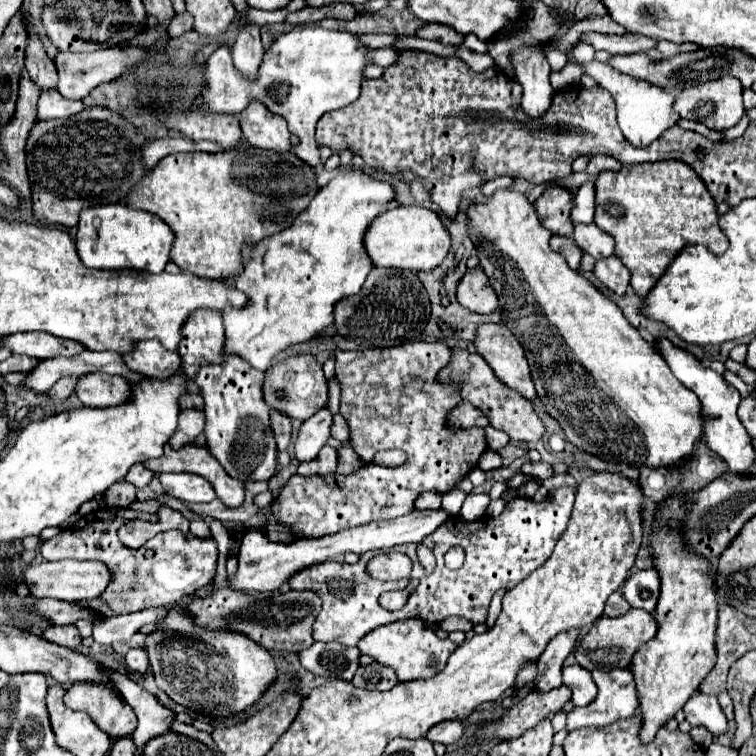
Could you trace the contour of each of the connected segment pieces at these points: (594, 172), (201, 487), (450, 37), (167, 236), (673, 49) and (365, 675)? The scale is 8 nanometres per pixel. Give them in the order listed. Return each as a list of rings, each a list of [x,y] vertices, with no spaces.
[[[596,154],[596,156],[590,158],[590,164],[586,168],[586,174],[590,178],[596,178],[604,170],[620,170],[620,168],[622,168],[622,164],[616,158],[606,156],[606,154]]]
[[[160,474],[160,482],[166,494],[184,502],[212,502],[216,498],[210,482],[196,474]]]
[[[424,24],[422,28],[418,28],[416,36],[426,38],[426,40],[438,40],[444,44],[462,44],[462,36],[450,28],[450,26],[442,26],[442,24]]]
[[[120,204],[108,206],[92,206],[82,210],[78,232],[76,232],[76,248],[84,266],[94,270],[142,270],[150,274],[164,272],[168,264],[168,252],[172,248],[174,234],[170,226],[158,216],[134,210]]]
[[[658,42],[652,50],[648,50],[646,54],[654,60],[662,60],[662,58],[670,58],[680,52],[679,45],[673,42]]]
[[[378,662],[360,666],[352,680],[352,684],[356,688],[366,688],[366,690],[390,690],[396,682],[398,682],[398,678],[396,678],[394,670],[378,664]]]

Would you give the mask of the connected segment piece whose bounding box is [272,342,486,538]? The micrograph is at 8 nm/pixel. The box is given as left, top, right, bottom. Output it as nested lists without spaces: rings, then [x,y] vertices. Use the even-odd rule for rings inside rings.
[[[408,342],[394,348],[366,348],[366,350],[336,350],[336,378],[342,384],[340,414],[350,426],[350,444],[354,452],[368,462],[354,474],[340,476],[292,476],[280,496],[272,506],[274,516],[288,526],[296,536],[320,538],[326,534],[336,534],[338,530],[362,526],[378,520],[392,520],[414,510],[414,500],[422,492],[448,492],[452,490],[462,476],[476,468],[480,454],[486,450],[486,438],[482,428],[470,428],[460,432],[450,432],[444,428],[444,418],[450,408],[460,402],[458,388],[438,382],[438,370],[450,360],[450,348],[442,342]],[[388,448],[402,448],[408,458],[402,466],[388,468],[372,464],[374,454]]]

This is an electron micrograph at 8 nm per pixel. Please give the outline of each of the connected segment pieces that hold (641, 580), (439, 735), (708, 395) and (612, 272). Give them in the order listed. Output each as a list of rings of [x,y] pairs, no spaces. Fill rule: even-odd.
[[[638,570],[622,584],[622,596],[632,608],[652,612],[658,600],[658,574],[656,570]]]
[[[442,722],[438,726],[434,726],[426,738],[430,742],[440,742],[440,744],[456,744],[464,734],[464,726],[460,722]]]
[[[660,336],[656,340],[656,344],[660,346],[660,354],[666,360],[666,364],[670,366],[670,370],[674,372],[674,376],[698,396],[700,406],[702,406],[702,416],[706,420],[706,422],[702,422],[702,432],[704,432],[706,444],[720,458],[724,458],[724,462],[728,464],[728,470],[732,470],[732,472],[750,472],[752,464],[754,464],[754,448],[750,444],[750,436],[746,434],[746,428],[742,426],[742,422],[738,420],[738,414],[736,414],[736,408],[738,408],[738,402],[740,402],[740,392],[734,386],[730,386],[724,380],[724,376],[720,376],[712,368],[704,366],[690,352],[674,346],[670,340]]]
[[[612,254],[612,256],[608,256],[608,258],[596,260],[594,276],[596,276],[606,288],[610,288],[610,290],[616,292],[616,294],[624,294],[626,288],[628,288],[628,282],[630,282],[630,272],[626,270],[626,266],[622,264],[622,260],[620,260],[616,254]]]

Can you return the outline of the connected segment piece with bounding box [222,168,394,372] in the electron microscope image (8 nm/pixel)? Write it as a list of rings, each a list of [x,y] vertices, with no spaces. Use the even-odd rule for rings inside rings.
[[[350,168],[340,170],[336,178],[332,178],[320,192],[312,198],[306,210],[298,214],[290,228],[272,234],[260,242],[250,242],[242,248],[242,272],[236,274],[234,288],[244,292],[248,302],[244,306],[226,306],[222,310],[224,318],[224,354],[236,354],[250,362],[256,370],[266,370],[272,362],[290,346],[308,342],[318,336],[324,328],[334,322],[334,304],[340,298],[358,294],[368,272],[372,270],[372,262],[362,248],[362,238],[366,226],[386,210],[386,204],[394,200],[394,190],[388,182],[374,180],[372,176]]]

